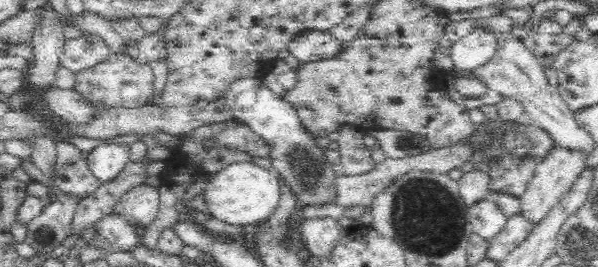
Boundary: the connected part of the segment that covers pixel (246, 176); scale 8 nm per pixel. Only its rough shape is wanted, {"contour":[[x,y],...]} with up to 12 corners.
{"contour":[[231,164],[208,176],[212,217],[243,228],[285,194],[272,169]]}

